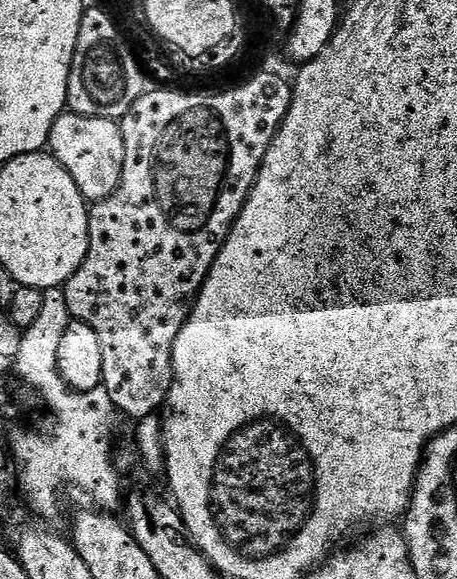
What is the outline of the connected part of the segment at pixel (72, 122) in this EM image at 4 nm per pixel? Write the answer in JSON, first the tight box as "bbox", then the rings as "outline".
{"bbox":[48,111,123,203],"outline":[[[66,111],[58,117],[49,132],[48,152],[69,172],[73,182],[79,187],[86,202],[96,203],[107,199],[119,187],[123,159],[120,155],[105,157],[97,136],[101,129],[98,118],[80,117],[77,113]]]}

